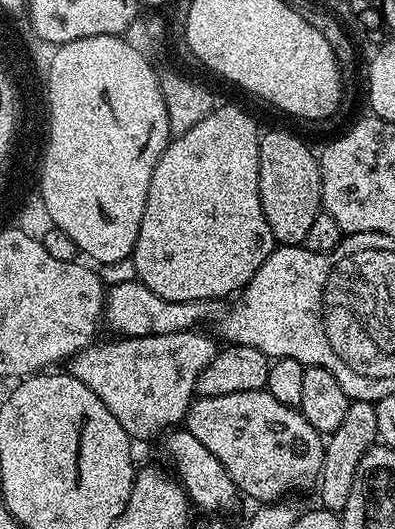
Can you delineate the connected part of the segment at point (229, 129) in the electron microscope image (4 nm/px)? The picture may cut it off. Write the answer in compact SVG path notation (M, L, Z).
M217 106L205 119L198 121L194 129L175 136L169 142L168 148L158 157L158 165L154 165L154 177L150 177L150 193L146 197L146 209L142 213L142 225L138 229L138 241L134 245L130 256L130 263L136 266L135 278L145 283L158 297L166 297L166 301L198 301L199 299L227 300L243 291L244 286L258 273L262 261L270 257L278 244L274 233L270 233L270 225L262 213L262 201L258 189L258 161L260 160L261 128L256 128L256 123L240 107Z

